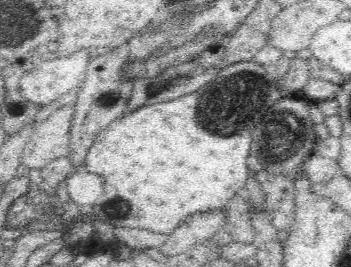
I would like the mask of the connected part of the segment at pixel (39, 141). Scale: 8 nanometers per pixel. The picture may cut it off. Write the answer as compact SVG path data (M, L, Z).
M65 105L37 125L31 141L23 151L23 159L20 160L34 175L51 160L69 156L73 113L75 107Z

